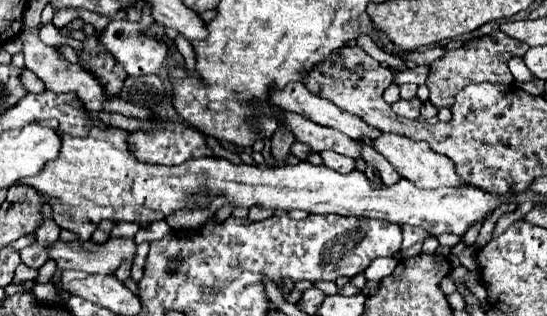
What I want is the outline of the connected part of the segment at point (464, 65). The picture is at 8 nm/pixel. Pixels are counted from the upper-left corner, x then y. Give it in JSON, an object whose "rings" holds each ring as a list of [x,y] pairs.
{"rings":[[[494,30],[492,34],[482,38],[470,40],[458,50],[446,52],[442,58],[430,64],[430,74],[426,80],[426,86],[430,88],[430,102],[438,108],[444,108],[444,106],[450,108],[454,104],[454,96],[468,84],[482,84],[482,82],[513,84],[514,78],[511,73],[508,73],[506,62],[514,56],[524,56],[526,52],[528,52],[528,44],[518,42],[500,30]]]}

